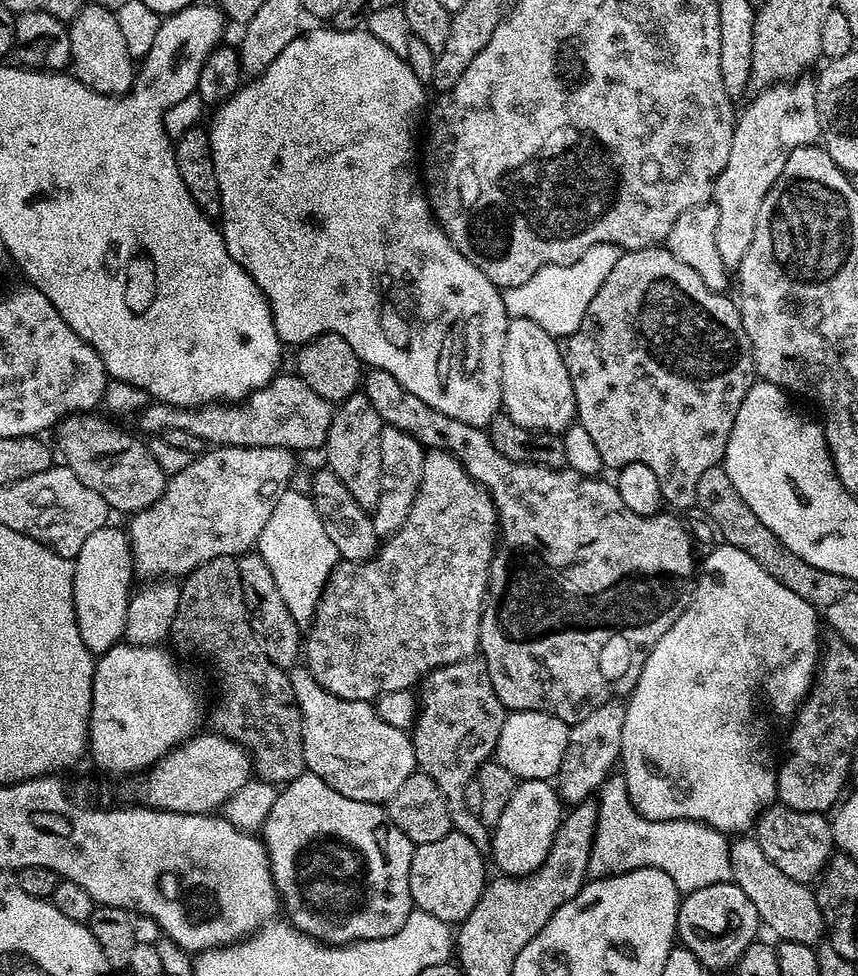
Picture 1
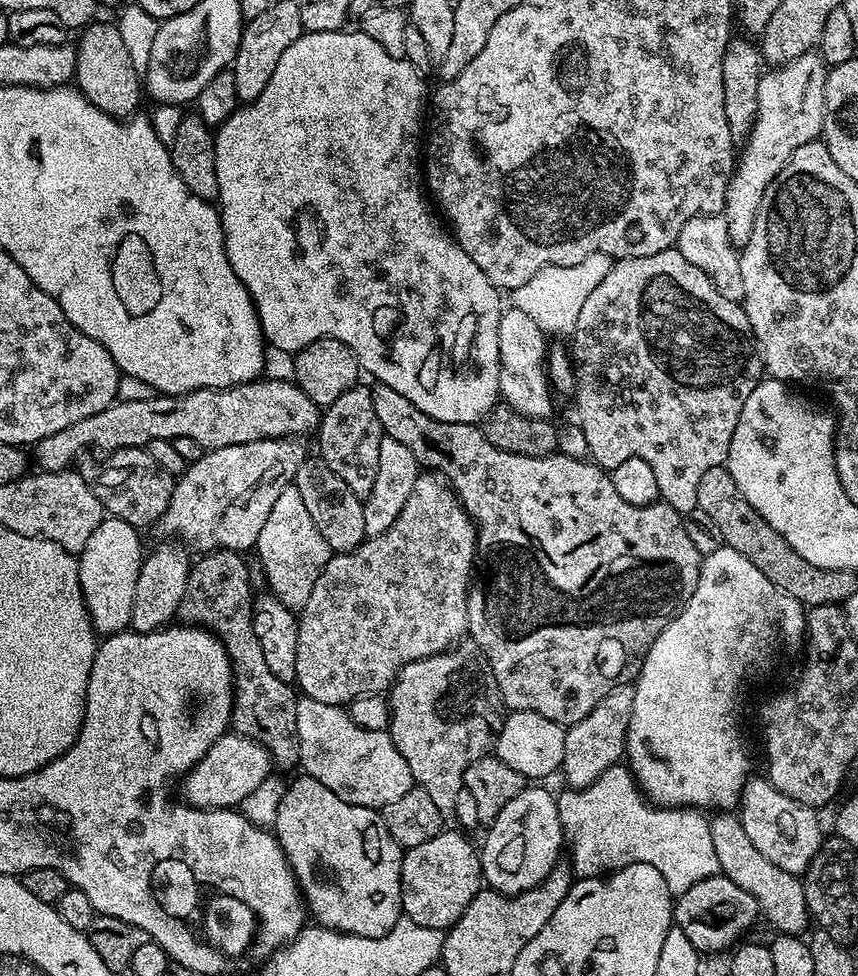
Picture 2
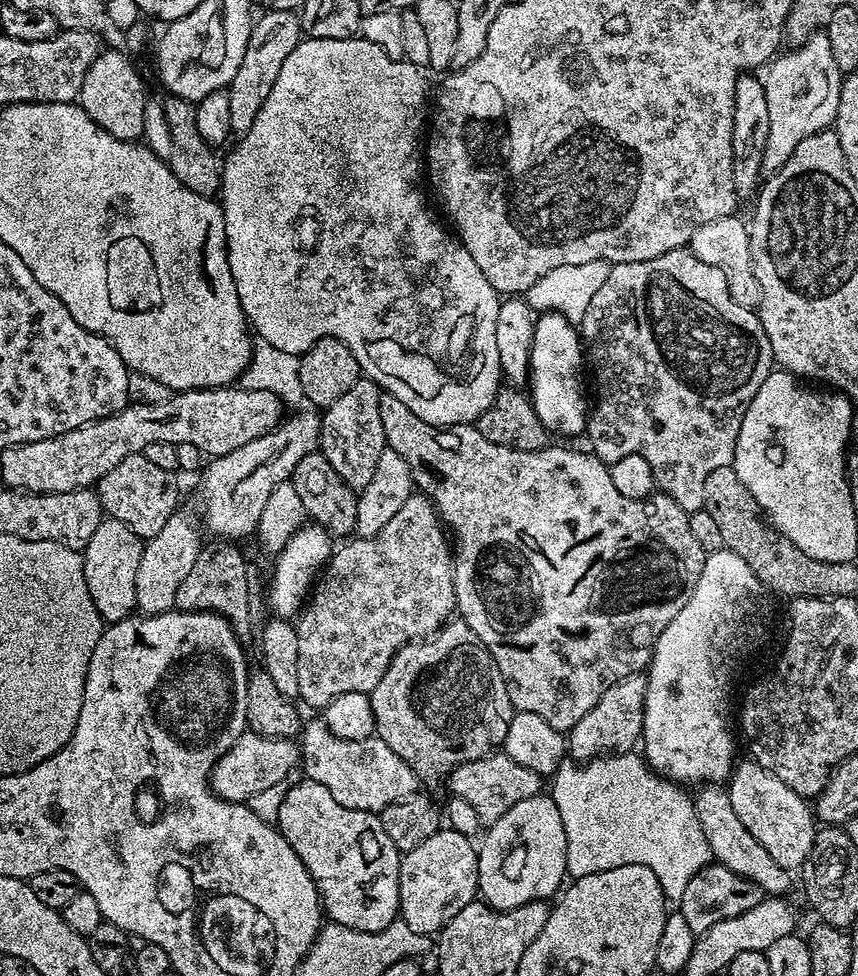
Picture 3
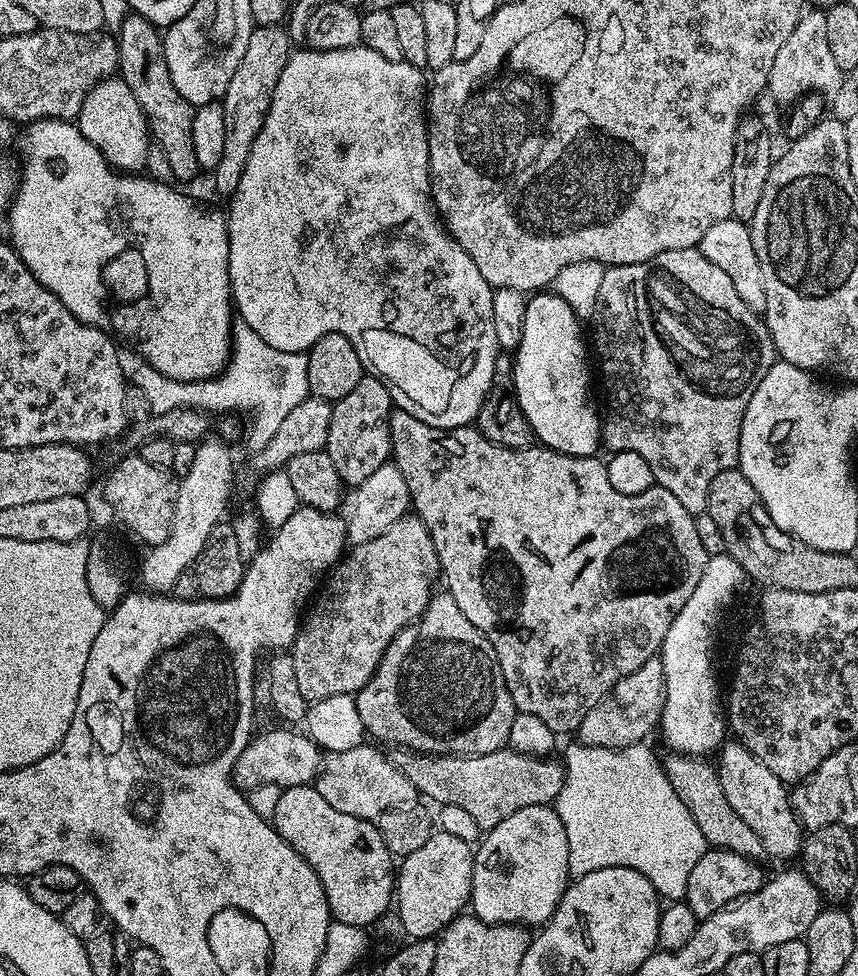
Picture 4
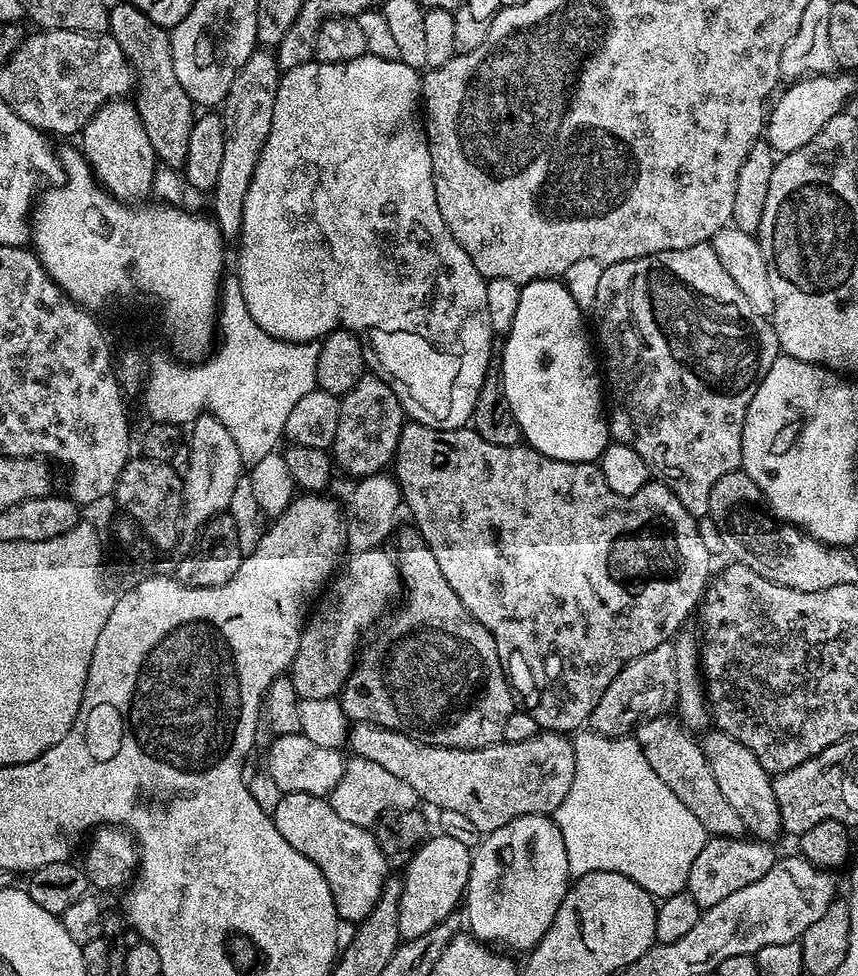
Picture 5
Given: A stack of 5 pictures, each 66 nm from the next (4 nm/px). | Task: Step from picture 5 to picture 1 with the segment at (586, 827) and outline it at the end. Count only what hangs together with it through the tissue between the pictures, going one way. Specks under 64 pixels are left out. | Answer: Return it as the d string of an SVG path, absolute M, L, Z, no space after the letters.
M609 775L599 790L595 806L596 833L588 863L591 879L601 880L603 876L616 876L619 872L653 868L670 874L681 894L731 881L730 840L725 833L697 820L651 820L638 814L632 808L623 775Z

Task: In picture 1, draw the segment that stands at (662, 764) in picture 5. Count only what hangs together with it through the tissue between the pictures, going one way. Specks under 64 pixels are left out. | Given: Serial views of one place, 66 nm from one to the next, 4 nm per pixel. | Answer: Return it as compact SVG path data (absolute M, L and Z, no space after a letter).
M744 834L731 841L728 857L732 863L731 883L740 887L742 894L754 902L754 910L758 910L761 925L776 935L777 941L806 943L816 946L825 935L822 911L816 901L816 893L811 887L794 878L790 874L782 874L766 854L762 854L762 846L751 835Z

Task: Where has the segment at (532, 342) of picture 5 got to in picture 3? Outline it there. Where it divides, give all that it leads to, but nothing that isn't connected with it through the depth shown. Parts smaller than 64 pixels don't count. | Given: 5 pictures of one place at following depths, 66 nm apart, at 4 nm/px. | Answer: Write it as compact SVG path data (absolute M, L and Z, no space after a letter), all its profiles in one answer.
M546 312L536 317L534 342L530 350L528 374L532 392L530 399L538 418L548 427L549 433L576 436L588 427L590 396L584 393L586 380L586 353L577 325L571 324L562 314Z

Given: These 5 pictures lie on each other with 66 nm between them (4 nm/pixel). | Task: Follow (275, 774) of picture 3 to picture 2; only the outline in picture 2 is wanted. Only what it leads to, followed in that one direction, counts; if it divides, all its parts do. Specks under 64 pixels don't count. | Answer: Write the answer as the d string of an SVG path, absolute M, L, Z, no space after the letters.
M226 734L183 777L183 799L194 808L235 809L273 772L273 758L261 744L239 734Z

